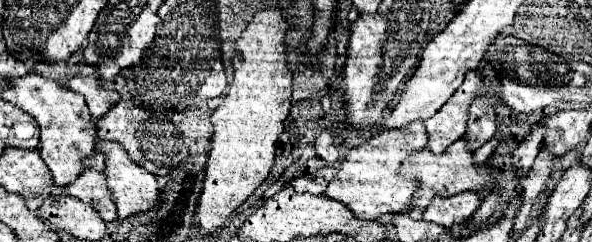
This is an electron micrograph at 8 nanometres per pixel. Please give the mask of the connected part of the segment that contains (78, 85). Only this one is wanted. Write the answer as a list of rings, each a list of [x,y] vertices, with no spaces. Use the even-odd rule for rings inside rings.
[[[78,75],[78,77],[70,79],[68,89],[86,97],[86,105],[90,109],[94,123],[98,123],[98,119],[102,119],[110,111],[110,107],[114,107],[120,101],[120,95],[112,89],[104,89],[96,77]]]

